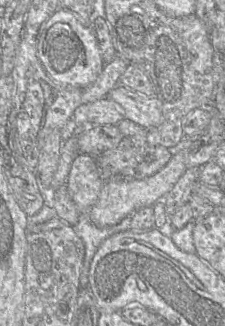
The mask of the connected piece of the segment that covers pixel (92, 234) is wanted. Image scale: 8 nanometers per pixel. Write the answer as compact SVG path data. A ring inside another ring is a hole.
M88 212L80 213L78 222L73 226L85 246L85 256L79 278L80 288L88 287L90 266L101 243L113 234L129 230L130 222L131 216L128 216L116 225L99 228L92 223Z

